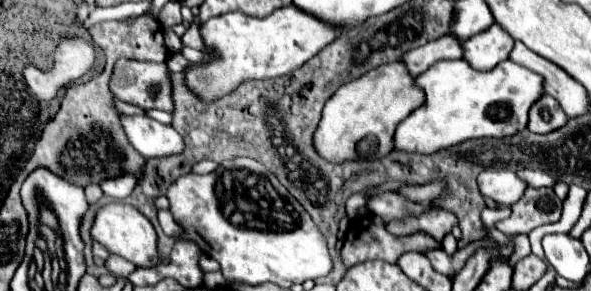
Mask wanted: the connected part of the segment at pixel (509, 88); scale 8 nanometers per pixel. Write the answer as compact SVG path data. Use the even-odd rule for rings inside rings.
M465 59L457 61L437 61L433 67L429 67L423 75L419 75L417 85L425 91L427 101L421 109L415 109L407 119L403 119L395 131L393 147L407 153L435 153L439 149L457 145L467 139L479 139L479 137L509 137L513 133L519 133L527 127L529 121L529 109L537 97L543 97L543 79L529 71L527 67L521 67L513 61L501 61L491 71L477 71L473 69Z

